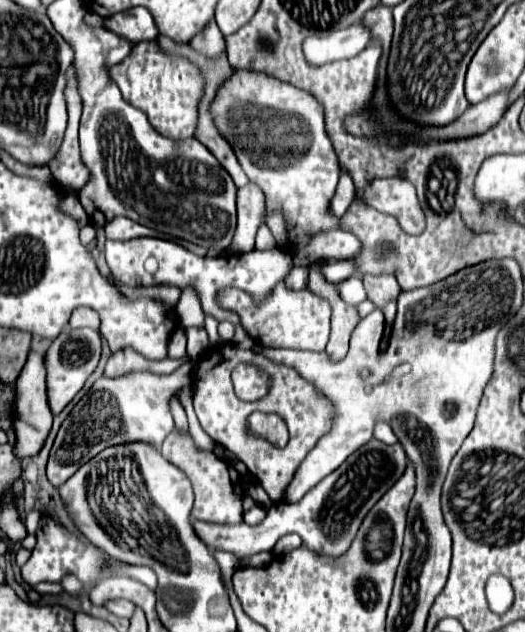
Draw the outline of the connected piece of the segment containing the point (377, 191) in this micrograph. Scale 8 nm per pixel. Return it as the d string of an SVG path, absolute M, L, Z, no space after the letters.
M396 177L396 179L374 179L364 189L364 201L372 207L376 207L380 213L384 215L394 215L400 223L400 227L410 233L410 235L418 235L424 231L424 211L418 203L416 197L416 189L414 185L410 185L410 181L406 181L404 177Z

